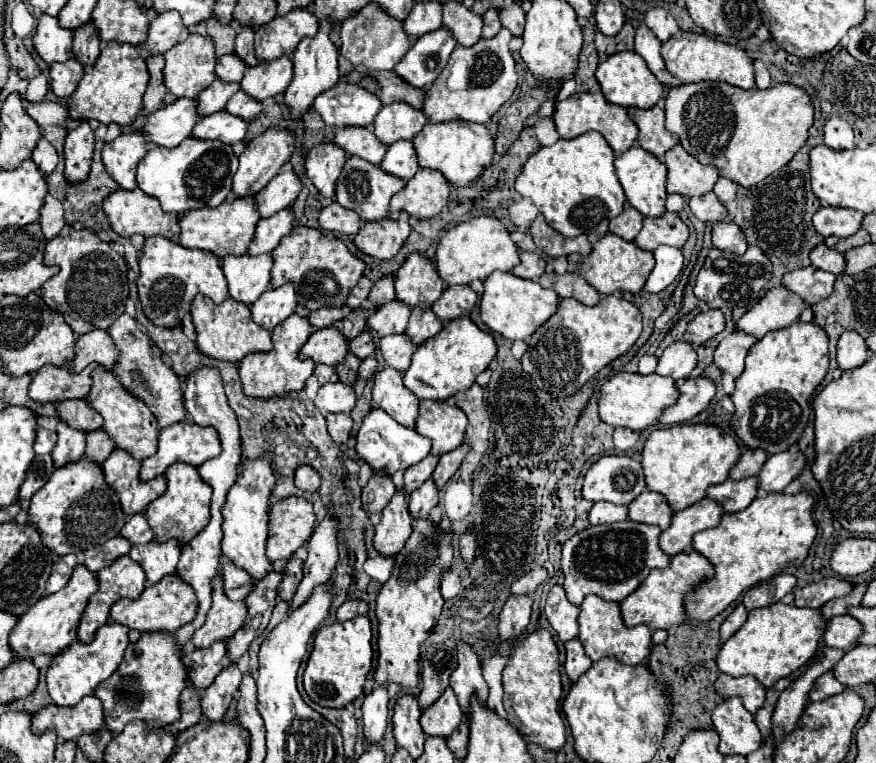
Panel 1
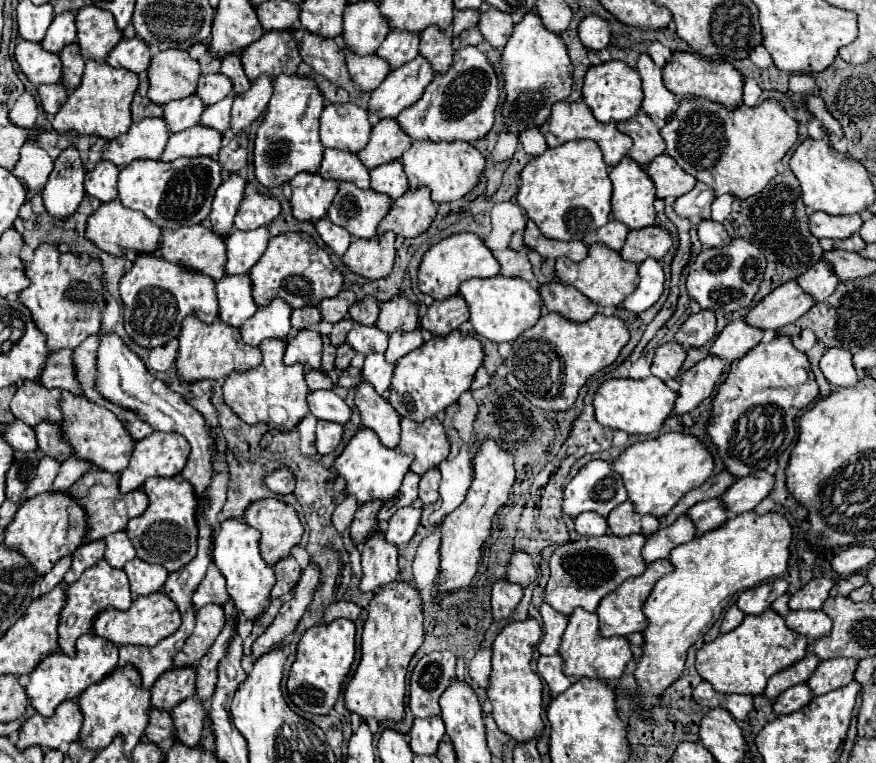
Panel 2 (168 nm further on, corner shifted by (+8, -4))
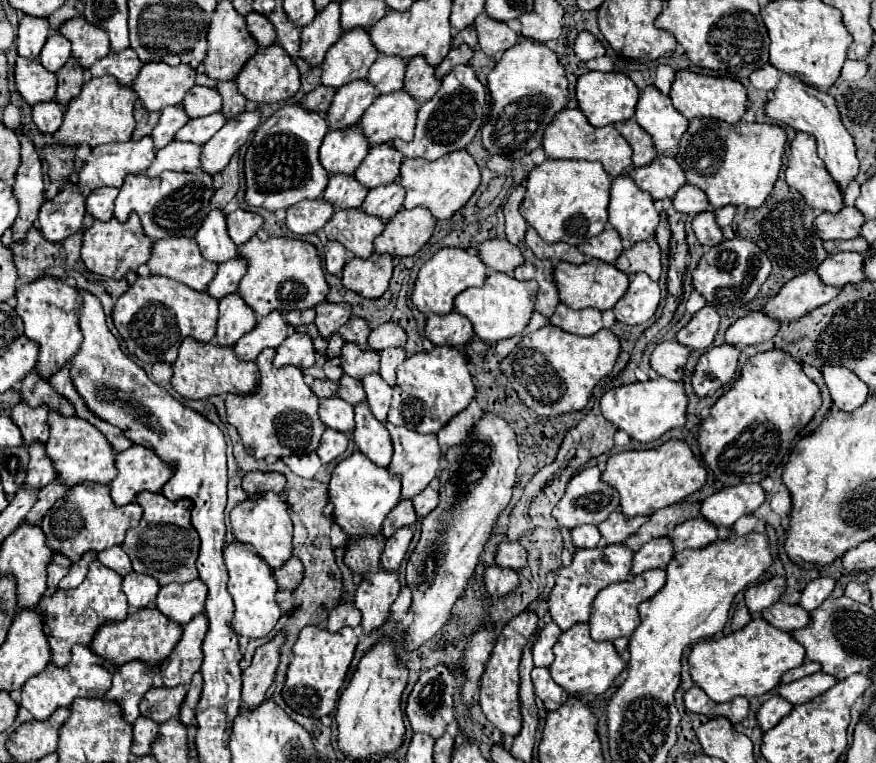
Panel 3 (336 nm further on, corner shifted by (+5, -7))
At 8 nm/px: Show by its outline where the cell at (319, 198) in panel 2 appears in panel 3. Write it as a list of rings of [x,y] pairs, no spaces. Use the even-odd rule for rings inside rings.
[[[306,199],[288,207],[286,225],[290,231],[298,235],[314,233],[316,229],[324,227],[330,221],[332,213],[334,213],[334,207],[330,203],[324,203],[324,199],[314,199],[314,201]]]

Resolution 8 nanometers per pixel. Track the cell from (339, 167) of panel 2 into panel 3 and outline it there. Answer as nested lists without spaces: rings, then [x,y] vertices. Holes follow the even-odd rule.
[[[330,175],[328,187],[322,197],[334,205],[334,209],[350,209],[360,207],[366,199],[368,189],[362,183],[356,183],[354,175]]]

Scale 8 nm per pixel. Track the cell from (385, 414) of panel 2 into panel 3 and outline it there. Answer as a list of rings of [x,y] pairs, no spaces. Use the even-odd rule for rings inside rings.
[[[366,401],[356,405],[354,443],[356,449],[368,455],[376,465],[388,465],[392,459],[392,439],[388,439],[388,429],[372,415],[372,411],[368,411]]]

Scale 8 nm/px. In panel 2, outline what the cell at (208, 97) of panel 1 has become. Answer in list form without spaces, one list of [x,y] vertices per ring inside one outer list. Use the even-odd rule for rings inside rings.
[[[193,94],[189,98],[167,102],[163,108],[163,120],[167,122],[169,132],[175,134],[175,132],[181,132],[181,130],[195,126],[199,122],[203,110],[205,110],[205,106]]]

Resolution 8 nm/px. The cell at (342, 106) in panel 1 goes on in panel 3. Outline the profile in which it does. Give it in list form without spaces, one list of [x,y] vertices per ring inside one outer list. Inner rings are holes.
[[[360,125],[344,131],[328,131],[320,147],[320,163],[330,175],[352,175],[368,155],[368,149],[370,147],[364,143],[364,135],[360,135]]]

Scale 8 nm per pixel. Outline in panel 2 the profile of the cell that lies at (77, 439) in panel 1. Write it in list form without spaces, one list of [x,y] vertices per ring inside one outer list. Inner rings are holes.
[[[41,458],[39,466],[37,466],[37,474],[35,474],[35,478],[29,482],[27,490],[23,492],[23,496],[21,496],[21,502],[29,500],[29,498],[35,498],[37,494],[49,492],[51,484],[53,484],[53,476],[57,476],[57,468],[59,468],[59,464],[57,464],[55,460]]]

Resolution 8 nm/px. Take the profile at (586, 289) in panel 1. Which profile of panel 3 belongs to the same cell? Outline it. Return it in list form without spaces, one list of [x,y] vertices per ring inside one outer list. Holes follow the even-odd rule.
[[[558,303],[550,323],[568,331],[568,333],[588,337],[588,335],[594,335],[602,329],[602,313],[592,309],[592,307],[588,307],[588,309],[570,309],[568,305]]]

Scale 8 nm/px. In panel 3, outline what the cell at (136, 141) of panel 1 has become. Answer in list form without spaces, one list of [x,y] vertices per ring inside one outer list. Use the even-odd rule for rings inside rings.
[[[98,187],[96,191],[92,191],[88,195],[86,209],[94,215],[94,219],[108,221],[112,217],[112,207],[114,207],[116,195],[118,195],[116,187]]]

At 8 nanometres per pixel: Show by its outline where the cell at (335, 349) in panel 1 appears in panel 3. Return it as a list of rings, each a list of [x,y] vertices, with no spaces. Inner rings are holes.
[[[292,333],[278,349],[274,357],[276,367],[296,365],[296,367],[312,367],[316,363],[316,349],[310,335]]]

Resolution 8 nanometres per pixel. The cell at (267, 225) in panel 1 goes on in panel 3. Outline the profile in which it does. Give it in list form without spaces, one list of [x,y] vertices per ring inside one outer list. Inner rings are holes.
[[[240,255],[236,259],[230,259],[228,263],[220,263],[216,277],[208,285],[208,295],[222,299],[224,295],[234,293],[244,273],[246,273],[246,261]]]

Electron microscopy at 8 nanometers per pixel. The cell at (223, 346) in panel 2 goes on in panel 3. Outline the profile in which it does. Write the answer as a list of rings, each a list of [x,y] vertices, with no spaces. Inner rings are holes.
[[[184,339],[174,363],[172,387],[190,399],[204,399],[224,393],[248,393],[256,387],[258,367],[254,361],[240,361],[232,347],[220,347],[218,343],[196,343],[196,339]]]

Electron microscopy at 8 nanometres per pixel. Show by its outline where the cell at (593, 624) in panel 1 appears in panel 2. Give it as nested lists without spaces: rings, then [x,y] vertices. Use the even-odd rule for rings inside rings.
[[[575,608],[569,616],[569,624],[561,636],[561,646],[557,654],[563,658],[563,672],[567,678],[597,678],[597,680],[617,680],[621,678],[625,664],[631,660],[629,642],[623,636],[617,638],[601,638],[599,622],[593,612],[585,612],[583,608]]]

